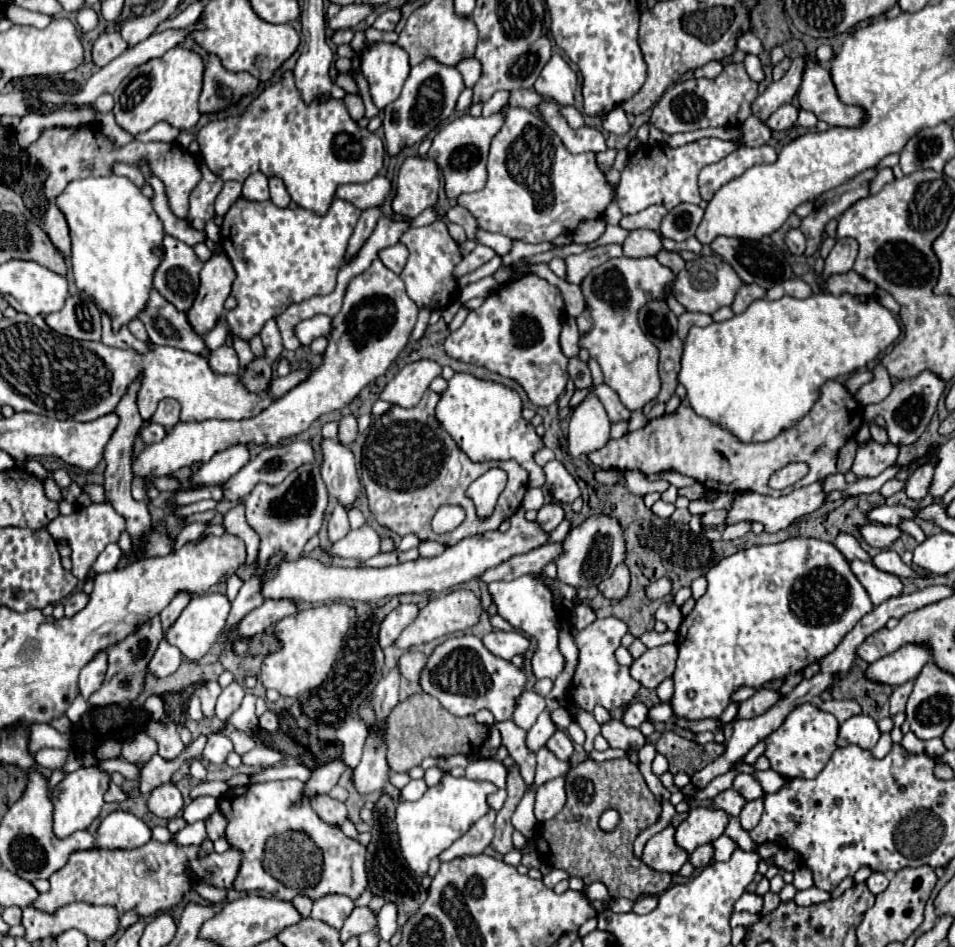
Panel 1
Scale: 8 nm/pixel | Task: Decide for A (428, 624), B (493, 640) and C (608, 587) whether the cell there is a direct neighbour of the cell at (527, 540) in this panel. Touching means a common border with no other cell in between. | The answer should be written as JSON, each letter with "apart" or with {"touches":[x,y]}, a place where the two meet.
{"A":{"touches":[447,591]},"B":"apart","C":"apart"}

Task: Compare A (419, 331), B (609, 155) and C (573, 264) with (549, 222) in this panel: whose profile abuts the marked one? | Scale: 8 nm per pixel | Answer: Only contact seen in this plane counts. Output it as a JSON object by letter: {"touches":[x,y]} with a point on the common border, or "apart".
{"A":"apart","B":{"touches":[597,165]},"C":"apart"}

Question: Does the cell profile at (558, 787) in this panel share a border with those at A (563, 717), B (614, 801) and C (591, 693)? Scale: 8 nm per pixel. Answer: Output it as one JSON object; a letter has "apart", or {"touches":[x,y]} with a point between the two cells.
{"A":"apart","B":{"touches":[563,805]},"C":"apart"}

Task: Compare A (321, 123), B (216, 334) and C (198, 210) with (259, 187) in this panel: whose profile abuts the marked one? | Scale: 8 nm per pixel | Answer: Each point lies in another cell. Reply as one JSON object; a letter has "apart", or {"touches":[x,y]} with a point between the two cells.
{"A":{"touches":[254,172]},"B":"apart","C":"apart"}

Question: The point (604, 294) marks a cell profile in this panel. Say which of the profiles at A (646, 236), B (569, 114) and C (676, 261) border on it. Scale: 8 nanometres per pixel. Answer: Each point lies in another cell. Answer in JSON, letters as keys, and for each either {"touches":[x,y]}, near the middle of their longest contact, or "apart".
{"A":{"touches":[639,257]},"B":"apart","C":{"touches":[665,265]}}

